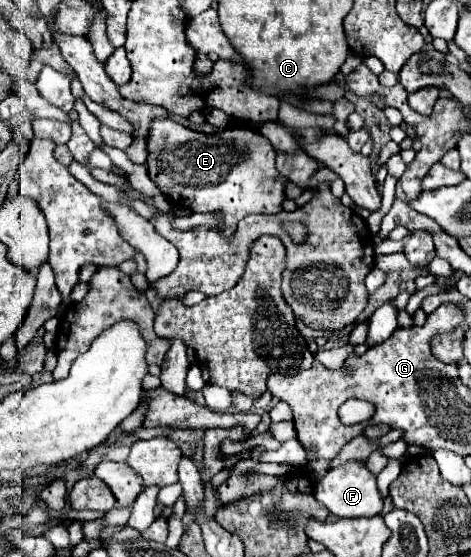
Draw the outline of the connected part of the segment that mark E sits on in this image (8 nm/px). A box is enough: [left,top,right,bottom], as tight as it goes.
[147,117,289,227]

